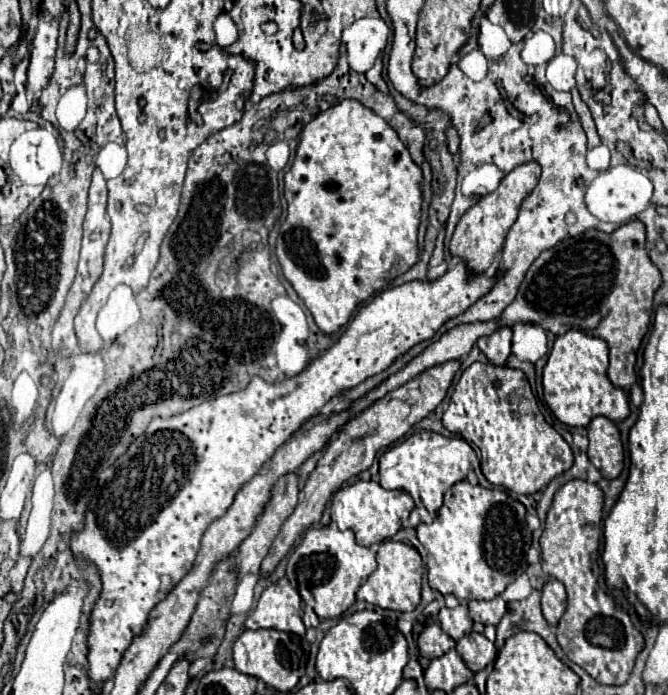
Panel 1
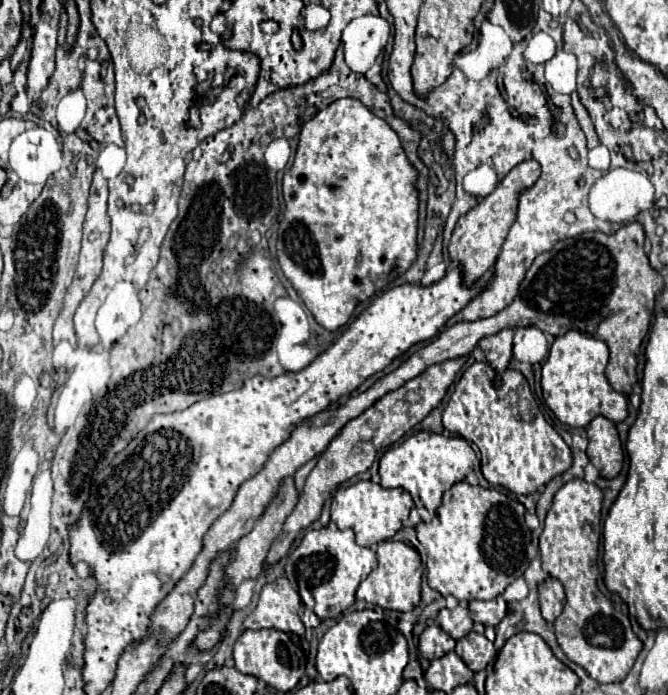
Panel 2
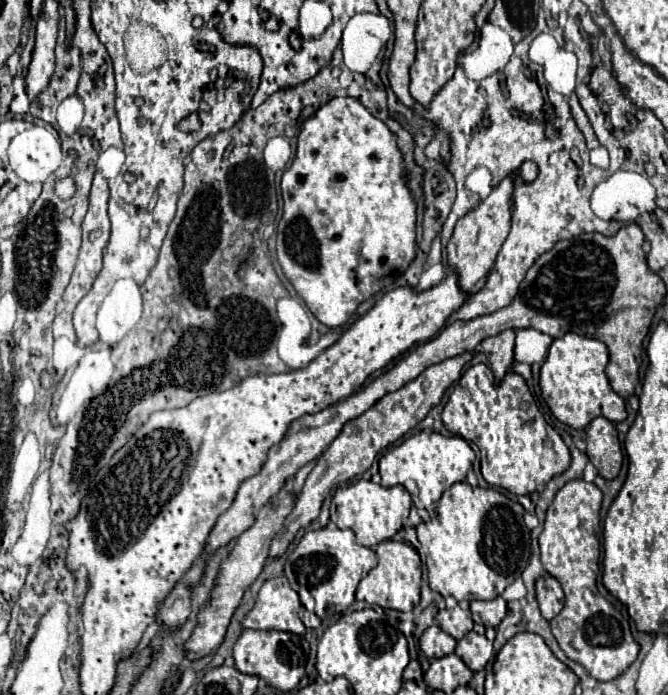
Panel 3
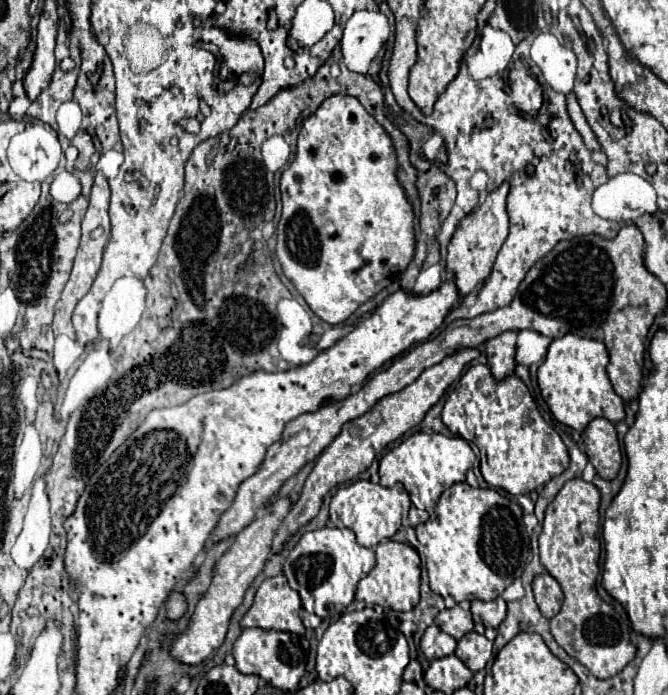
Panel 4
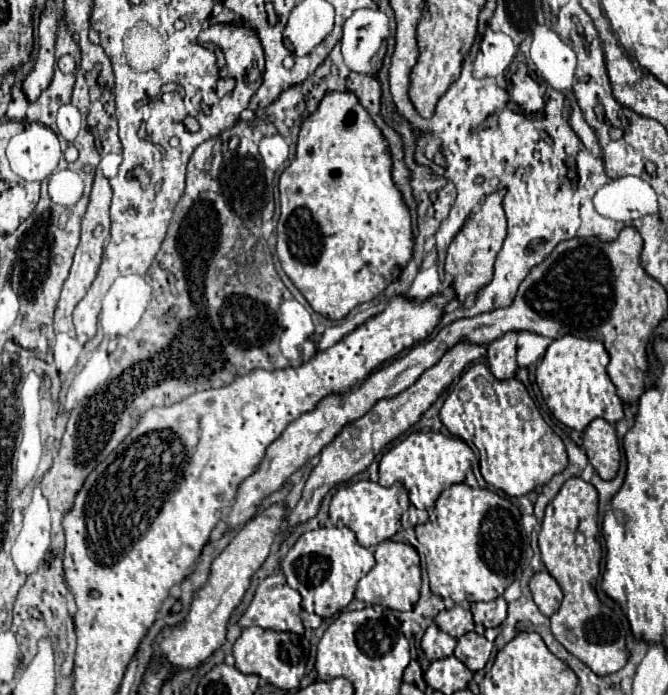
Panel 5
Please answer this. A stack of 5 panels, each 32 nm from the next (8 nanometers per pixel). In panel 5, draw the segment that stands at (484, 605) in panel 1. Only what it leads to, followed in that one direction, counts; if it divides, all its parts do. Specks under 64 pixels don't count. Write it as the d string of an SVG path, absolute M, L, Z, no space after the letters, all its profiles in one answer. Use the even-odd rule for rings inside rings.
M498 596L490 602L474 602L472 614L476 624L482 624L484 628L496 628L506 620L506 600Z

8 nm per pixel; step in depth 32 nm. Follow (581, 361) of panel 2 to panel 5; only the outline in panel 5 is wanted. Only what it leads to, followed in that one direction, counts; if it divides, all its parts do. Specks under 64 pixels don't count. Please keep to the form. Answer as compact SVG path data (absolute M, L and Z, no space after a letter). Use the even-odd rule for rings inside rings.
M572 334L552 340L536 366L536 384L556 420L572 430L582 432L594 418L604 418L614 424L624 416L622 400L618 398L616 388L606 374L606 366L608 352L598 340L584 340Z

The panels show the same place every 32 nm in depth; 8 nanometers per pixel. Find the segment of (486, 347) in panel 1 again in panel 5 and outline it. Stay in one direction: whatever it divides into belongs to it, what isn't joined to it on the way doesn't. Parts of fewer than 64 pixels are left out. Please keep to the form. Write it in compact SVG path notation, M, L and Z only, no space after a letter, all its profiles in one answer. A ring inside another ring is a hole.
M508 332L498 340L492 340L488 344L488 366L496 380L508 380L514 378L518 372L516 364L516 332Z

